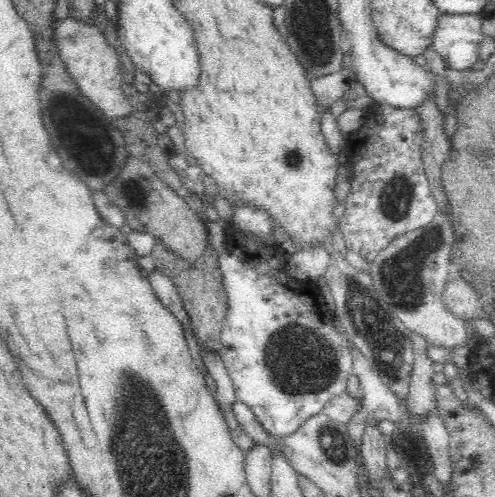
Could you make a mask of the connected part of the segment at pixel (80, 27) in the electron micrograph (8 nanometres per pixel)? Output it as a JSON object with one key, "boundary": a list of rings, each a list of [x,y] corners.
{"boundary":[[[68,16],[55,27],[54,44],[67,68],[69,77],[72,77],[80,91],[90,99],[94,106],[98,106],[108,118],[118,118],[118,116],[126,116],[128,112],[132,112],[132,103],[126,99],[122,90],[124,80],[120,71],[116,46],[108,45],[104,33],[98,29],[96,24],[82,22],[76,17]]]}

